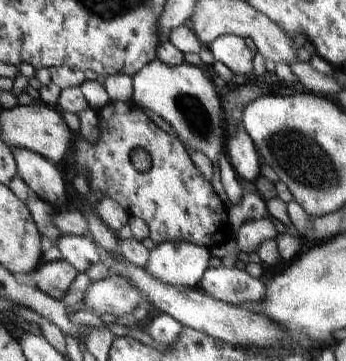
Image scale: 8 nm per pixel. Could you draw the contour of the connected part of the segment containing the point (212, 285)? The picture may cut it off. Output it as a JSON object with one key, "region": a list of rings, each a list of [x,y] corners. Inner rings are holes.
{"region":[[[236,266],[207,268],[198,287],[215,299],[230,303],[261,303],[266,298],[266,285]]]}

